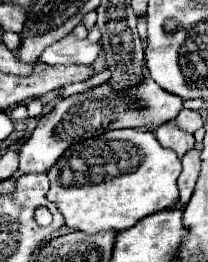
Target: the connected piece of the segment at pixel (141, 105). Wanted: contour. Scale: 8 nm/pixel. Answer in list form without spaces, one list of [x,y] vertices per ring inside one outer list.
[[[150,77],[138,87],[134,99],[132,97],[118,97],[108,85],[98,85],[84,93],[66,97],[54,105],[54,109],[42,117],[38,117],[38,125],[32,131],[30,139],[20,147],[20,173],[46,173],[62,153],[76,143],[78,139],[102,135],[108,129],[124,129],[124,127],[140,127],[154,131],[158,125],[172,121],[182,109],[182,99],[178,95],[170,95],[162,91]]]

